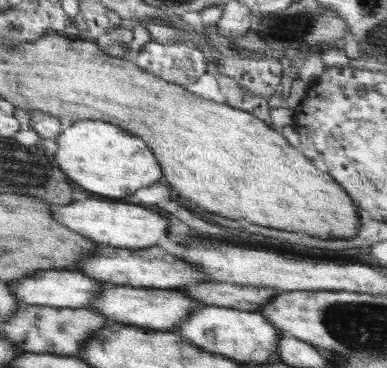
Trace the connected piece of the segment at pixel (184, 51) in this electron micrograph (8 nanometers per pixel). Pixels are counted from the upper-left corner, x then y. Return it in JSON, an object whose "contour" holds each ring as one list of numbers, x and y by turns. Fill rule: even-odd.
{"contour":[[153,39,136,54,134,63,164,81,181,86,192,84,207,73,204,53,190,41,162,44]]}

